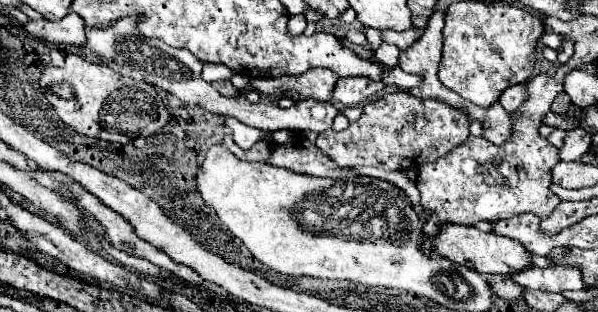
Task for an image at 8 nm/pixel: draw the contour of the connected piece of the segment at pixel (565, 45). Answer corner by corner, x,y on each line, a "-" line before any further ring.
570,37
562,39
562,45
558,49
558,63
566,63
574,53
574,41

